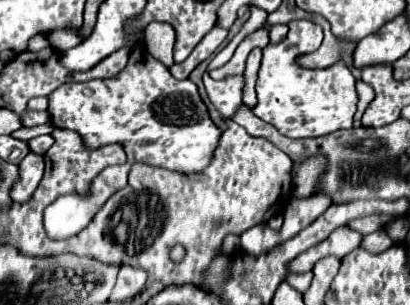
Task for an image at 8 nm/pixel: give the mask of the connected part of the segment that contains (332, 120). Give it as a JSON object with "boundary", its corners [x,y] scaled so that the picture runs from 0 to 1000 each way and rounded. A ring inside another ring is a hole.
{"boundary":[[[751,62],[707,69],[702,89],[707,102],[688,141],[659,141],[639,167],[644,180],[624,272],[629,344],[615,357],[615,370],[668,410],[688,443],[717,456],[780,449],[824,423],[854,423],[873,338],[868,259],[834,207],[820,207],[800,226],[732,220],[724,187],[771,167],[785,141],[785,89]]]}

